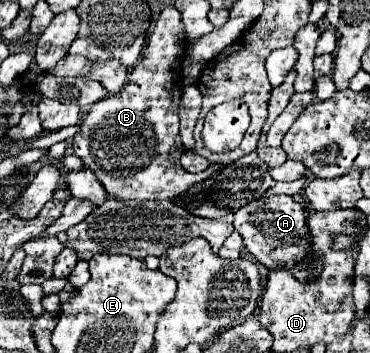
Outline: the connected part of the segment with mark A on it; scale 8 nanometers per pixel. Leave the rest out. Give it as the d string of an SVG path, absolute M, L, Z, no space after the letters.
M266 195L260 201L252 201L244 207L240 207L234 215L234 229L242 235L246 249L268 269L276 269L284 265L298 281L314 281L316 275L320 275L320 261L318 265L312 265L308 261L308 223L306 223L306 211L290 197L290 195Z

